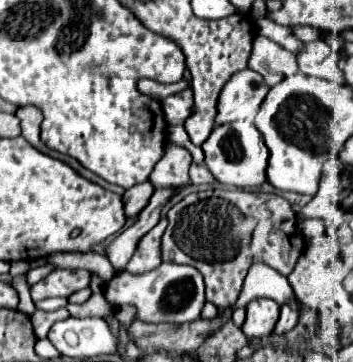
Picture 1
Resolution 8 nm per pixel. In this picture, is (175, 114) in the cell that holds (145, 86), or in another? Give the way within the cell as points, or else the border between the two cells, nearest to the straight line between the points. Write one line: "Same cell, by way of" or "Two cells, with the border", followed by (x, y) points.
Two cells, with the border (162, 100), (165, 100), (169, 95), (178, 93), (183, 89), (189, 88)

